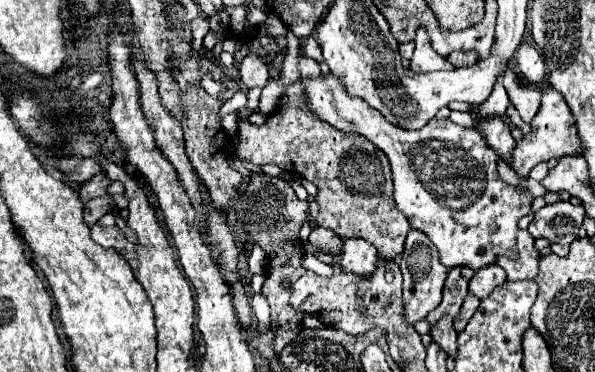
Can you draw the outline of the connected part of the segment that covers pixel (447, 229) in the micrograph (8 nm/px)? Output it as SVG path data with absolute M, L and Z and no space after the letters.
M320 76L314 80L302 80L306 86L306 100L314 114L328 122L330 126L342 130L344 134L360 134L376 144L388 156L394 180L394 204L406 216L412 230L426 234L432 244L440 252L440 262L450 270L456 266L466 266L472 270L480 270L492 262L500 264L508 280L532 280L538 274L538 250L534 248L534 238L528 230L518 228L518 220L530 212L534 196L524 186L510 186L498 174L498 162L502 160L484 138L476 132L476 128L464 128L454 124L452 120L430 120L420 132L408 132L388 124L380 112L376 112L364 100L352 100L340 88L340 82L334 76Z

